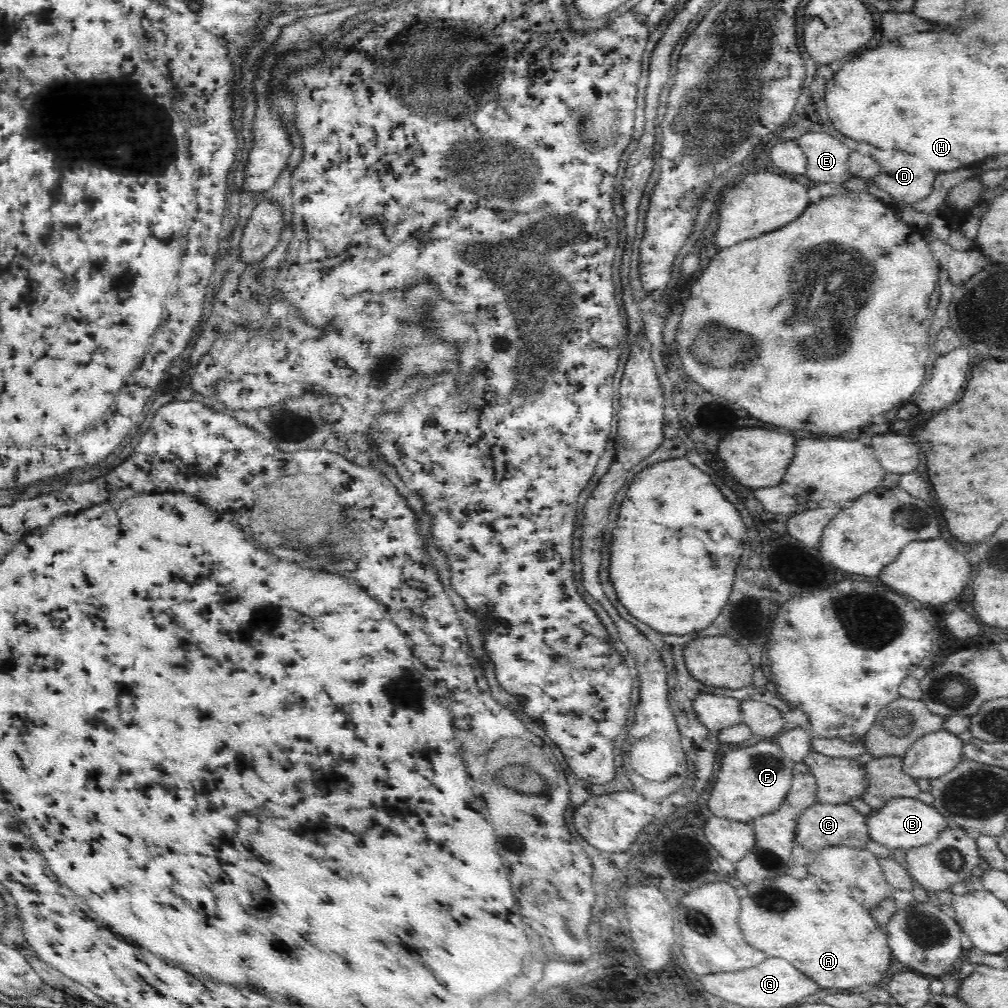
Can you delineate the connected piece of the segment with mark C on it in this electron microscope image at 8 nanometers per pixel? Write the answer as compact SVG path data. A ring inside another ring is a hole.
M814 803L805 808L796 820L796 834L787 873L796 878L808 876L808 866L820 854L823 848L844 845L866 849L871 840L867 825L867 816L854 809L849 803L828 804Z

